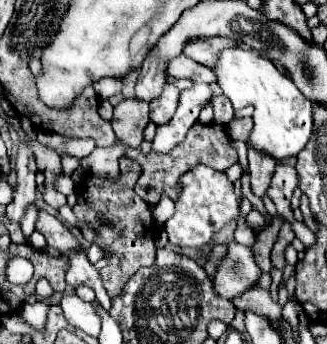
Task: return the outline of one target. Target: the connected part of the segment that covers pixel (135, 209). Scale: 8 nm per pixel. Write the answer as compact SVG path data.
M122 157L120 171L122 175L120 181L116 181L116 185L108 185L108 181L96 181L94 177L88 177L88 185L78 195L78 203L72 209L80 229L84 231L82 233L84 239L110 253L106 257L108 265L100 269L104 289L108 291L110 297L118 297L122 293L124 283L140 267L154 265L156 259L156 245L154 245L156 227L150 215L150 207L144 205L144 201L140 201L140 197L136 197L134 193L134 183L142 175L142 167L136 161Z

